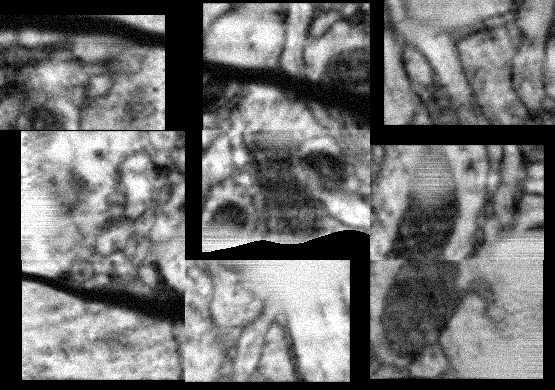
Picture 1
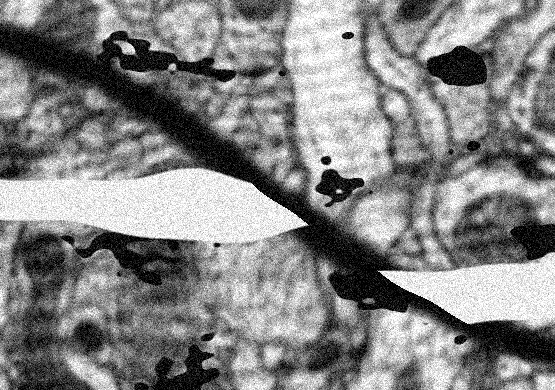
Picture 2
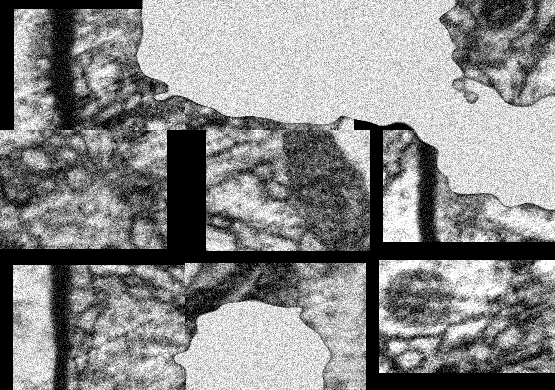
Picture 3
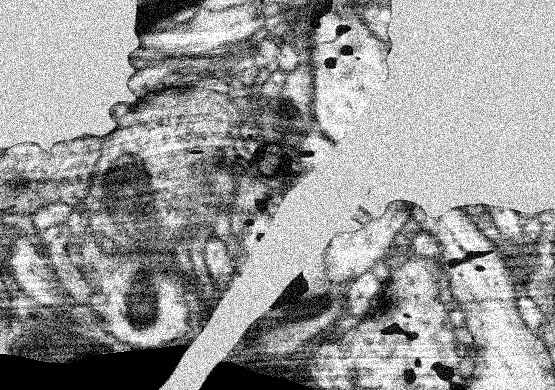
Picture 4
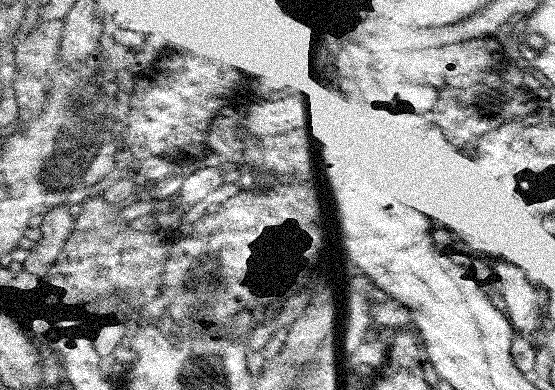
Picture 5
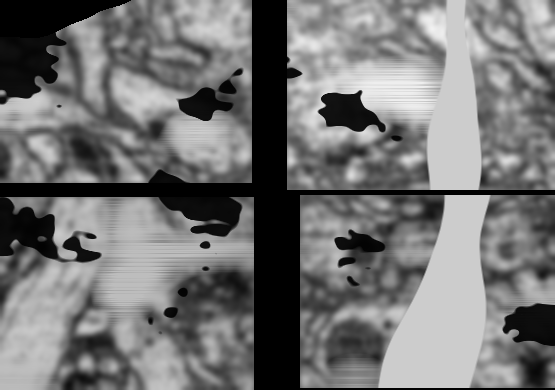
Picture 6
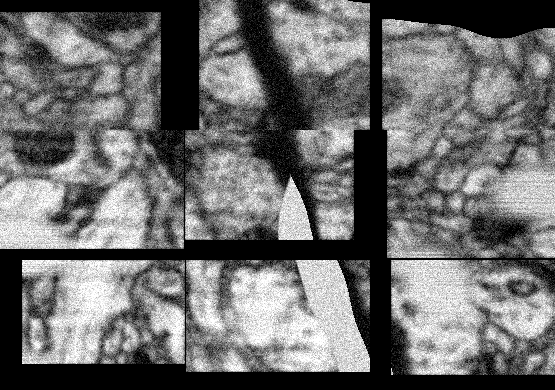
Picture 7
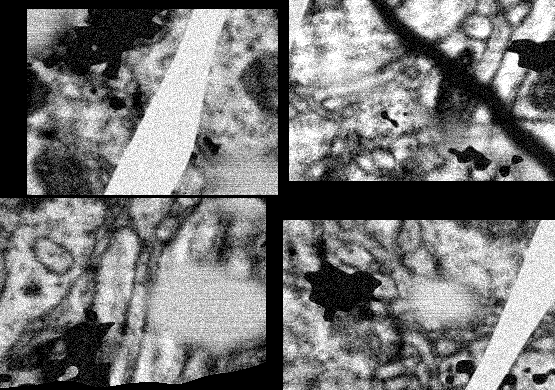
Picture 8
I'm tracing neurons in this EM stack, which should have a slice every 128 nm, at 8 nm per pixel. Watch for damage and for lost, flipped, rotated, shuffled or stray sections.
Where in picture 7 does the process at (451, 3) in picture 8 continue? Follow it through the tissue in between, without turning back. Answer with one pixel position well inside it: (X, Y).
(231, 78)

